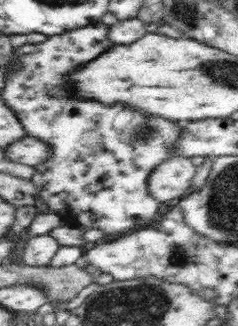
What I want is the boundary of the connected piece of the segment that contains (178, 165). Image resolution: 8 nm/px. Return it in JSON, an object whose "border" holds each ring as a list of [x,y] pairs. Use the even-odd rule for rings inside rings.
{"border":[[[177,155],[151,175],[149,189],[153,197],[169,204],[176,204],[189,196],[191,181],[197,175],[197,167],[192,159]],[[177,199],[177,201],[175,201]]]}

